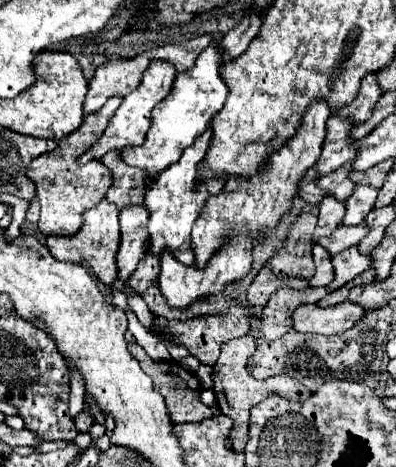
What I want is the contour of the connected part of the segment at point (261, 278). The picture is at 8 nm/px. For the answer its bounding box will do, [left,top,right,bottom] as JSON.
[246,269,308,307]

